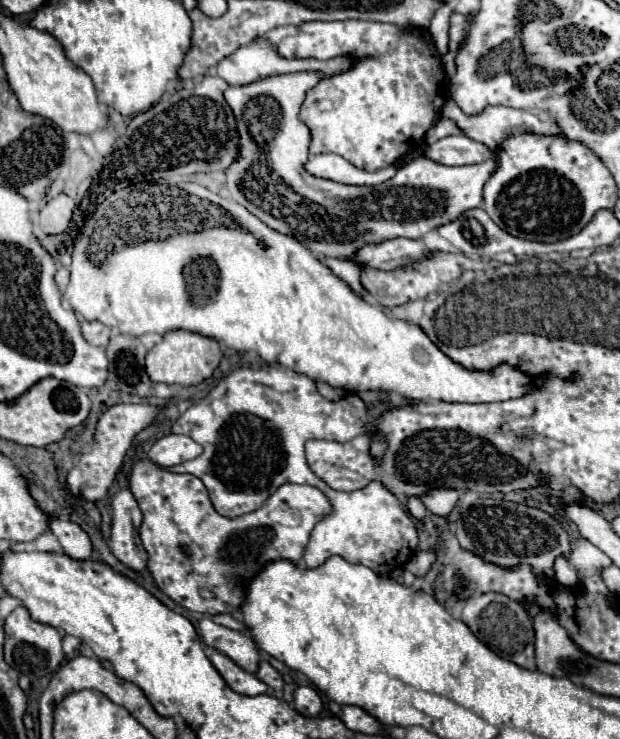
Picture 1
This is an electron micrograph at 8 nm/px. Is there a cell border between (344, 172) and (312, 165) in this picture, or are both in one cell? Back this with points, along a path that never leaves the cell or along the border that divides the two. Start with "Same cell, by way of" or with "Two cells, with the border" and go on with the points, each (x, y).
Same cell, by way of (329, 166)

